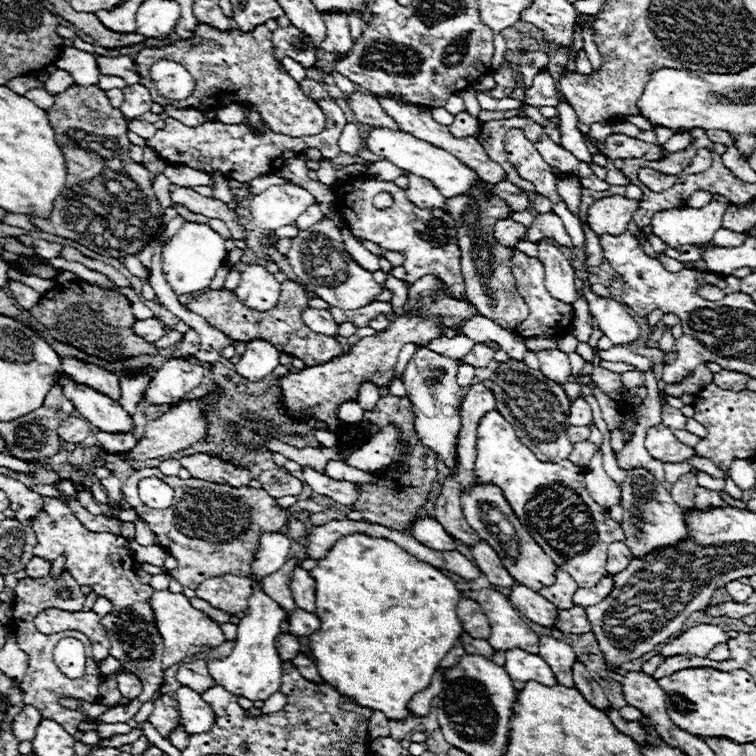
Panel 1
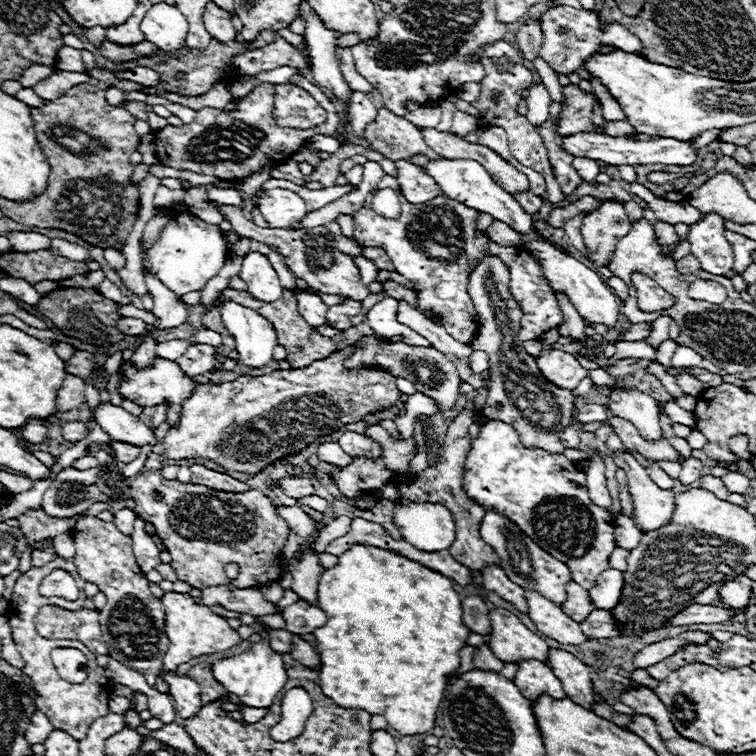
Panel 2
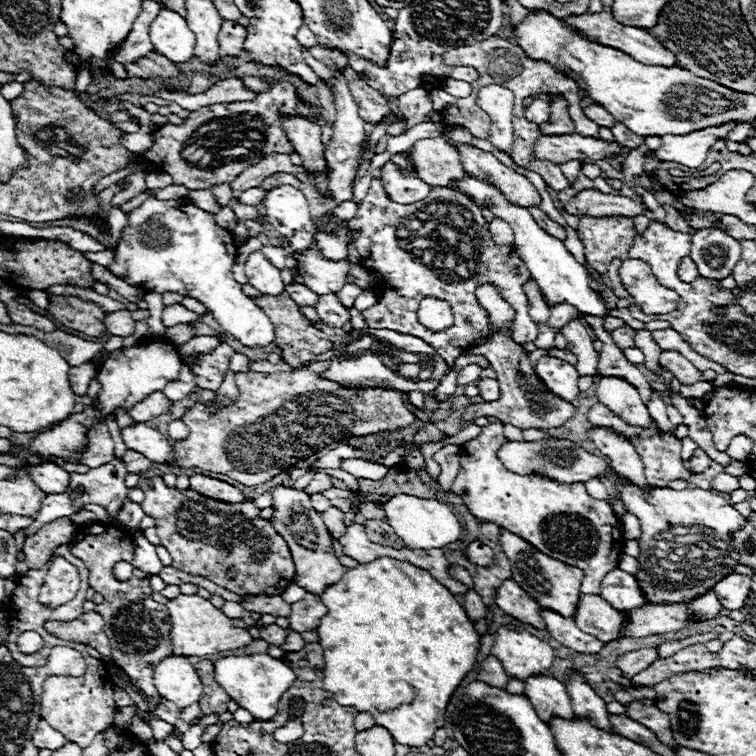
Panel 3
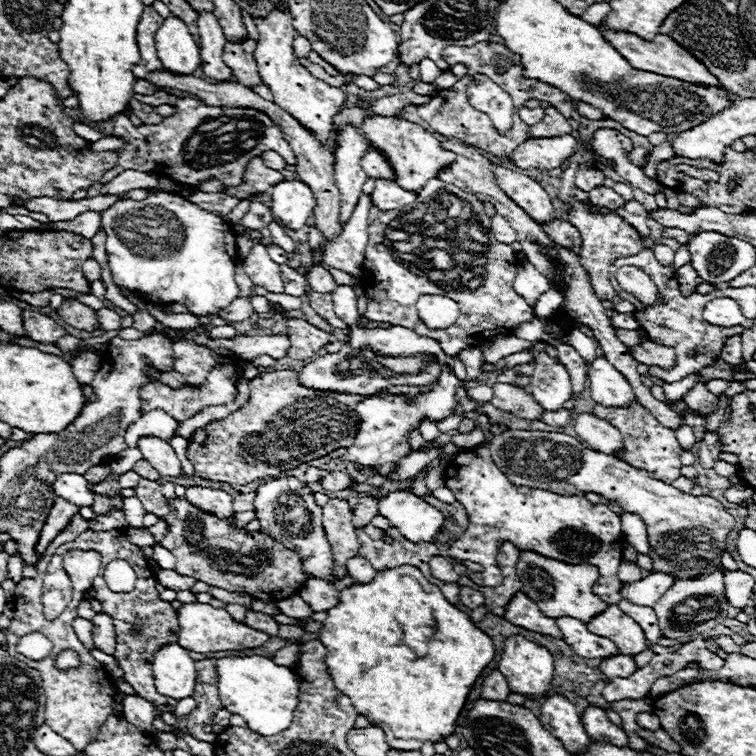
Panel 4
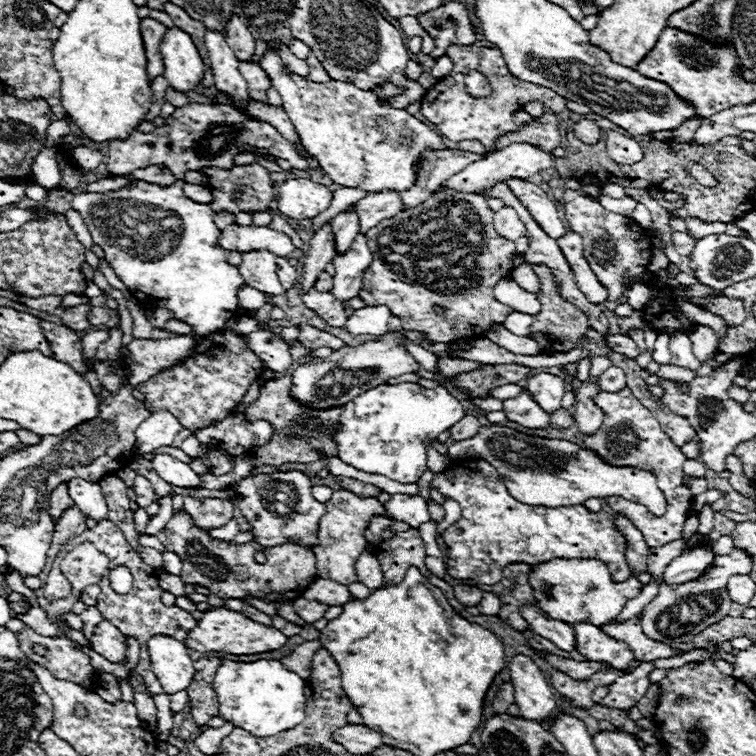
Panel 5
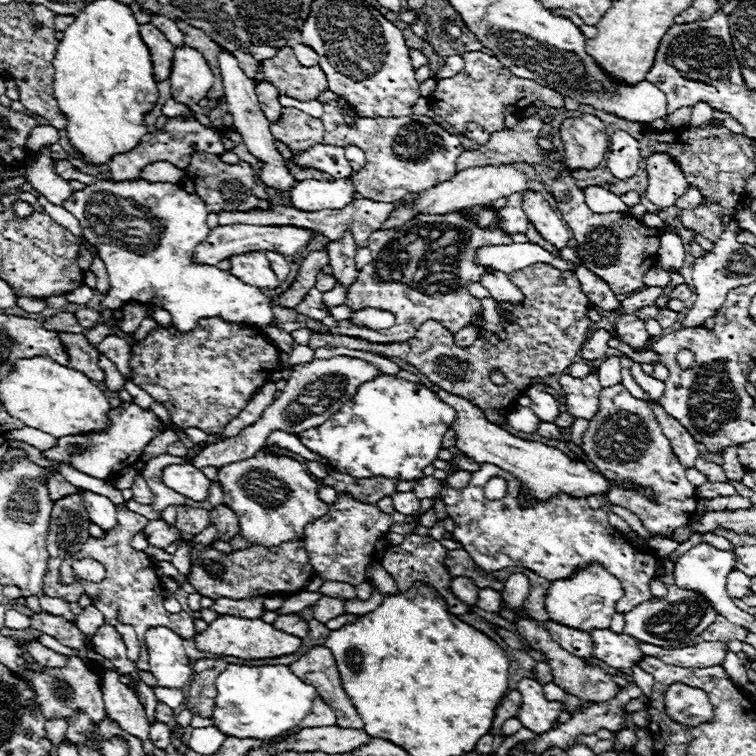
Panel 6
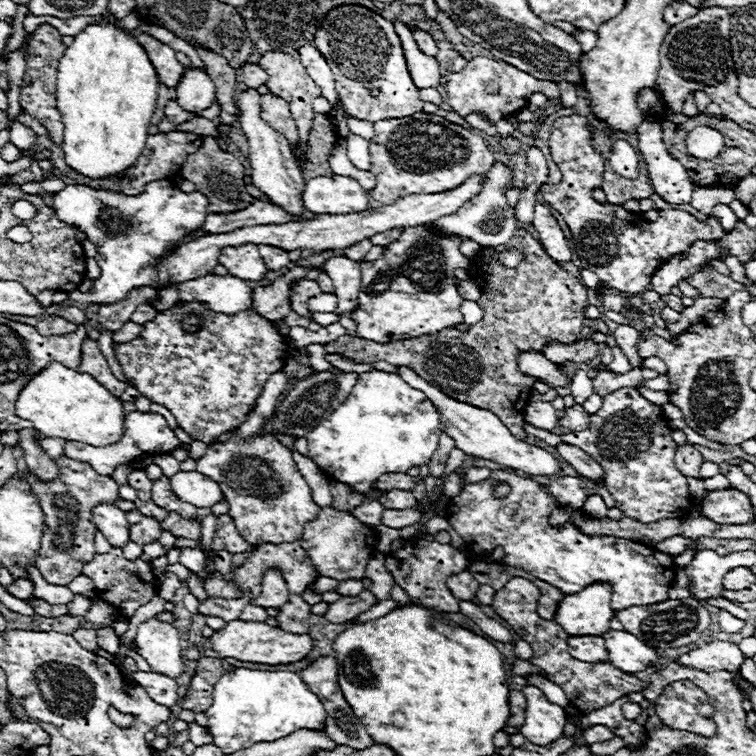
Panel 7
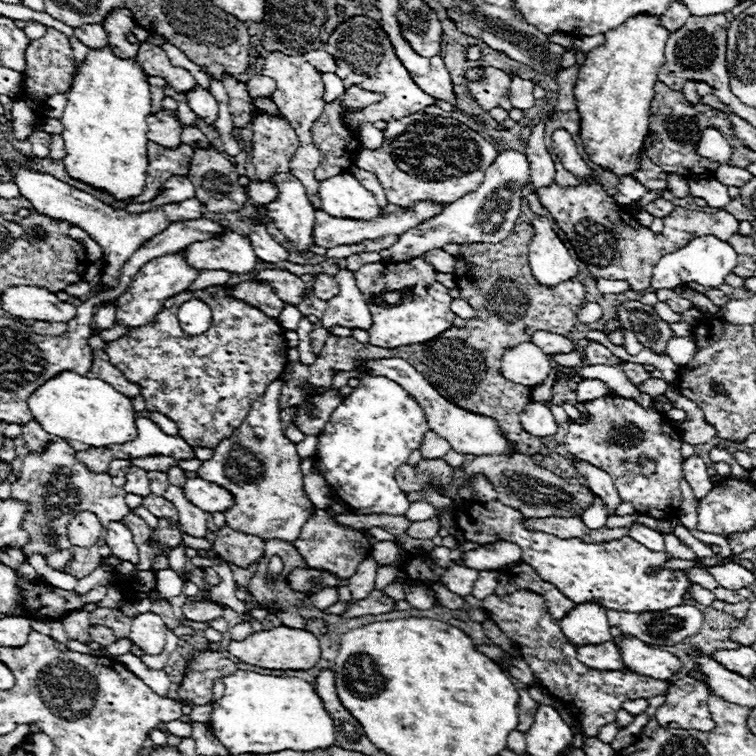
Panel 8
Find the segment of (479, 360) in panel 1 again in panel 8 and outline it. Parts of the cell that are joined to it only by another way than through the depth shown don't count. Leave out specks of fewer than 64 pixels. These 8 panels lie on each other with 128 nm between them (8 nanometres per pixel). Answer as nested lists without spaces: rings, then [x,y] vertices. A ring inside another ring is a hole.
[[[362,376],[360,386],[332,412],[326,428],[318,434],[314,466],[328,482],[330,492],[354,514],[402,516],[410,502],[394,476],[410,452],[422,446],[426,430],[430,428],[422,408],[396,382]]]

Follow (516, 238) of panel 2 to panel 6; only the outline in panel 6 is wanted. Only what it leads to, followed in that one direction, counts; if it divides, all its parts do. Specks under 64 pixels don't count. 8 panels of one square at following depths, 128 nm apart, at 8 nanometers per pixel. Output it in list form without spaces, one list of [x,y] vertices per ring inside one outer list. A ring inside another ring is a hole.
[[[512,194],[508,196],[508,204],[500,210],[500,216],[504,220],[504,228],[508,232],[526,232],[528,230],[528,216],[522,210],[524,194]]]

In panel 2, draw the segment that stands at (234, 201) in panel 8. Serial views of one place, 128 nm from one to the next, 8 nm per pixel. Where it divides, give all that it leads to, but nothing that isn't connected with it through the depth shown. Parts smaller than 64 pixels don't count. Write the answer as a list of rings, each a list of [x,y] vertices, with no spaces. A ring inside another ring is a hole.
[[[288,158],[286,162],[282,162],[282,164],[278,164],[274,170],[272,170],[272,178],[284,178],[284,180],[290,180],[290,182],[294,182],[294,184],[302,184],[304,180],[304,176],[302,176],[302,172],[300,172],[300,168],[298,168],[298,162],[296,160],[292,160],[292,158]]]

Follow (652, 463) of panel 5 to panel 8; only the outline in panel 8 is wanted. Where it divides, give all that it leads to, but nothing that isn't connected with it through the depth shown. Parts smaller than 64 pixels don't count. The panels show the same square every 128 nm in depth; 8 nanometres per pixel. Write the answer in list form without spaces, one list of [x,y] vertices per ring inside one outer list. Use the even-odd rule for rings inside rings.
[[[600,398],[586,404],[586,410],[592,414],[592,422],[570,424],[564,444],[568,452],[580,460],[586,460],[604,472],[608,472],[618,488],[622,500],[634,504],[636,512],[652,518],[674,518],[680,504],[680,478],[682,478],[682,454],[680,454],[680,434],[670,426],[664,414],[650,412],[630,400],[630,420],[626,410],[626,398]],[[646,454],[656,460],[656,474],[646,478],[638,470],[638,458]]]

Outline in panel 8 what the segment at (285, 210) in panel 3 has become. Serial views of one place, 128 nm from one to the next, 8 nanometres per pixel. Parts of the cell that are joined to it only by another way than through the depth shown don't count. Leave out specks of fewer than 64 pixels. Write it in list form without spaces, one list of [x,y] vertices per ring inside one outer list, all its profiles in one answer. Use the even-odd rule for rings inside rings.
[[[340,174],[320,182],[322,210],[336,218],[372,220],[380,214],[380,206],[354,176]]]

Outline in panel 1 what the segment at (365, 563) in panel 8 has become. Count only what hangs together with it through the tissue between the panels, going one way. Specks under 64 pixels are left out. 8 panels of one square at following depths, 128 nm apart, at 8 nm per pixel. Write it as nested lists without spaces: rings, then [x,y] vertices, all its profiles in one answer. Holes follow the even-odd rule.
[[[296,608],[290,616],[288,616],[288,632],[292,632],[294,636],[310,636],[314,630],[320,628],[320,618],[314,612],[306,612],[302,608]]]

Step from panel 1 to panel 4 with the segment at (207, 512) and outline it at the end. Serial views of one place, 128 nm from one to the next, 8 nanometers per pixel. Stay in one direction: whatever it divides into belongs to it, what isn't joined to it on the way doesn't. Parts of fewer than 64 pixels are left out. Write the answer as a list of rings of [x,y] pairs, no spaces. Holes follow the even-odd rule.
[[[140,480],[136,490],[136,498],[144,504],[144,508],[168,522],[168,534],[162,538],[162,546],[168,548],[176,556],[176,572],[182,576],[194,576],[196,580],[224,588],[228,592],[244,592],[264,602],[278,602],[290,596],[296,596],[304,582],[310,578],[304,568],[300,554],[286,548],[278,540],[262,532],[244,532],[228,526],[228,520],[218,520],[206,512],[200,512],[188,500],[176,498],[174,502],[166,502],[160,484],[152,480]]]

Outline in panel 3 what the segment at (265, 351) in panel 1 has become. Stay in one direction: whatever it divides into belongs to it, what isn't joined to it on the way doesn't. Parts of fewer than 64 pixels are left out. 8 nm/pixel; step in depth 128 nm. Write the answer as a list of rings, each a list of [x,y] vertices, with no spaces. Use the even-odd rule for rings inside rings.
[[[146,198],[144,204],[128,214],[128,226],[116,250],[84,252],[90,262],[106,266],[116,278],[144,286],[148,292],[176,292],[180,296],[202,302],[212,316],[236,340],[246,346],[266,346],[274,340],[274,326],[260,306],[242,292],[232,276],[238,246],[230,230],[220,228],[214,214],[196,208],[194,204],[180,204],[174,200]]]

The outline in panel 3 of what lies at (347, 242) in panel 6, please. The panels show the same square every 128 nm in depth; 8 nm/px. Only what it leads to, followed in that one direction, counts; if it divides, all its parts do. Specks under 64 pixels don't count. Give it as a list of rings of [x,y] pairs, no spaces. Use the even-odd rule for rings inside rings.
[[[332,80],[330,84],[334,86],[336,122],[334,122],[334,136],[326,144],[326,160],[328,160],[328,168],[330,168],[330,182],[328,184],[332,190],[334,202],[342,204],[346,200],[352,200],[352,192],[354,192],[352,180],[356,178],[356,172],[358,172],[358,160],[360,160],[360,152],[362,152],[366,132],[364,132],[364,122],[358,116],[358,106],[350,96],[348,82],[346,80]]]

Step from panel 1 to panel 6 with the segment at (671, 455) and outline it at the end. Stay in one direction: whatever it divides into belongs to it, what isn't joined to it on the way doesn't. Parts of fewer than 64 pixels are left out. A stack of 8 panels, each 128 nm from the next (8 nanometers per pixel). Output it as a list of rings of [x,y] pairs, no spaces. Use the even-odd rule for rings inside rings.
[[[610,356],[598,368],[598,380],[602,388],[610,388],[612,384],[620,384],[620,358]]]

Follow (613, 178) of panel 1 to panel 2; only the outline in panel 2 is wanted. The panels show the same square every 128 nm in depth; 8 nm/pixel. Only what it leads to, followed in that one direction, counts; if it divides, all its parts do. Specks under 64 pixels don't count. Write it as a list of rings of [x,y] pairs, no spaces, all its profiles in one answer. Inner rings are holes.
[[[634,182],[630,184],[630,192],[636,194],[638,198],[642,198],[644,202],[648,202],[648,206],[654,210],[656,218],[660,222],[670,222],[670,224],[696,224],[704,218],[702,212],[698,212],[694,206],[690,206],[688,202],[666,202],[662,198],[656,198],[648,188],[644,188],[642,184]]]

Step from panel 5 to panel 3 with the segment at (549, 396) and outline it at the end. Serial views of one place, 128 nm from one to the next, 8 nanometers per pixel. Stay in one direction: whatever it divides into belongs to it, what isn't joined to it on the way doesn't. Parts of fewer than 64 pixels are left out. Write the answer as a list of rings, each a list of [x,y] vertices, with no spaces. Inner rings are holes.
[[[544,356],[538,360],[534,370],[536,370],[536,376],[540,376],[540,380],[546,384],[546,388],[558,398],[572,402],[578,396],[580,374],[568,362]]]

